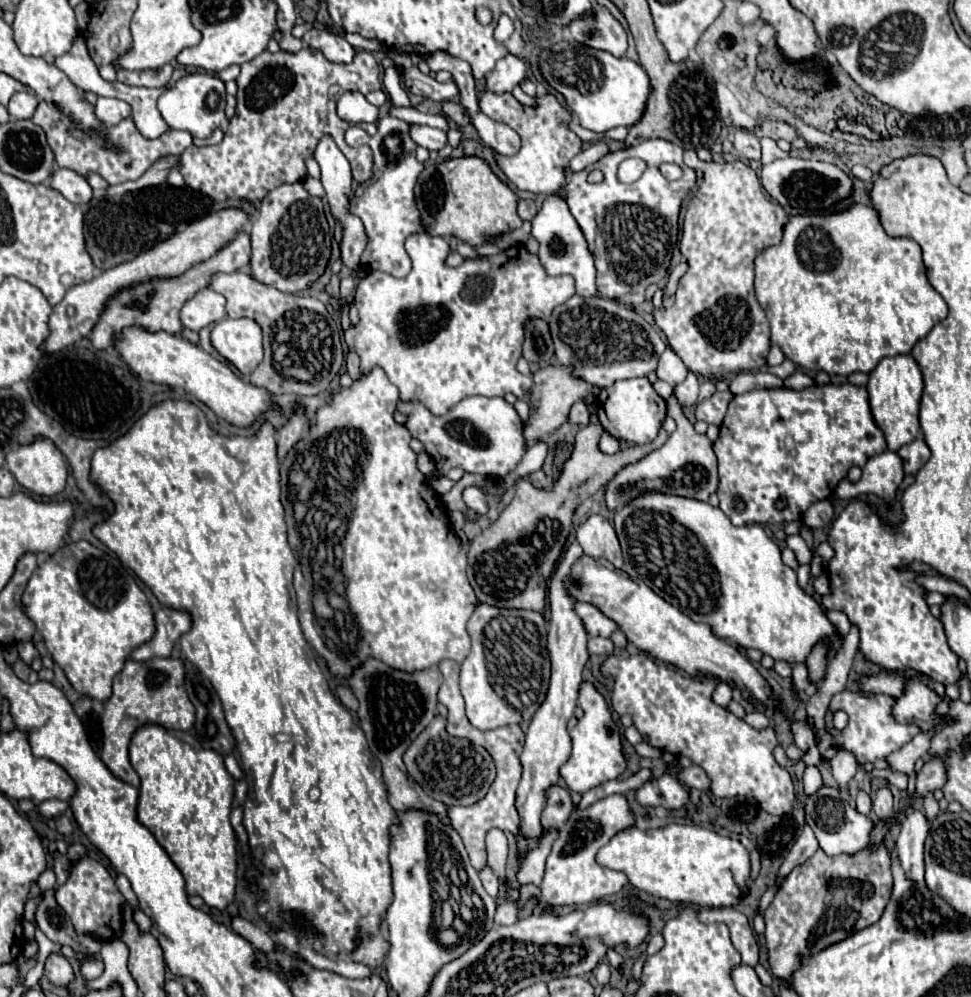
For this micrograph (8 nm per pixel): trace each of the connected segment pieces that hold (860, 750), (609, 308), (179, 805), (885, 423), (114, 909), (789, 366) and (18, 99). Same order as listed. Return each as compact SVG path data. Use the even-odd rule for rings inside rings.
M843 690L832 696L832 702L830 702L828 712L826 712L826 730L832 734L836 748L850 752L860 764L876 762L876 760L886 758L888 754L900 750L906 742L910 742L920 732L920 728L916 724L900 724L894 720L894 716L892 716L894 704L896 704L896 700L892 696L886 696L886 694L863 696L860 693ZM838 710L848 714L848 724L842 732L838 732L832 726L832 716Z
M572 296L560 304L548 318L558 364L576 366L576 376L600 388L612 386L618 380L648 376L656 370L660 354L666 350L666 340L656 326L648 324L632 308L592 296Z
M142 726L132 736L130 762L142 780L136 808L138 822L154 834L158 844L182 872L186 880L186 892L192 896L200 896L206 906L224 912L234 900L238 848L234 830L230 826L234 778L228 774L222 756L212 750L200 748L200 744L196 744L196 740L188 732L176 732L162 726Z
M900 354L892 358L882 358L878 366L870 372L868 380L868 396L870 396L870 408L876 424L886 436L888 450L898 450L900 446L912 442L920 434L918 424L918 410L920 410L920 396L922 396L922 372L912 354Z
M84 856L72 864L68 880L56 892L56 900L70 916L74 930L78 934L88 934L88 936L94 936L96 940L106 940L106 942L120 938L124 896L116 888L116 882L108 874L108 870L94 858Z
M786 358L780 366L768 366L768 372L784 380L784 378L788 378L792 372L796 372L796 366L794 366L794 362L792 362L792 360L788 360L788 358Z
M16 92L16 94L10 98L8 112L10 112L10 116L14 116L14 118L18 118L18 120L24 120L24 118L32 118L36 106L38 106L36 96L32 96L32 94L28 94L28 92Z

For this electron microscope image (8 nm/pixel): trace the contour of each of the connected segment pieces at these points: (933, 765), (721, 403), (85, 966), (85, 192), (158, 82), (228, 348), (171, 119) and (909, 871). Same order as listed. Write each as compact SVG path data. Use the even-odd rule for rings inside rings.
M934 756L930 760L924 762L924 768L920 770L918 778L916 778L916 792L914 798L918 796L926 796L928 792L934 792L938 788L942 788L948 780L948 768L942 756Z
M716 392L708 400L700 402L696 408L696 418L706 422L706 424L716 424L720 426L724 420L724 414L730 404L730 392Z
M96 956L96 958L90 960L90 962L82 962L82 966L80 966L80 974L82 974L86 980L94 980L94 978L102 976L102 972L104 972L104 962L102 962L100 956Z
M66 168L54 170L50 186L62 192L62 196L74 204L84 204L90 202L92 198L92 186L88 184L88 178L74 170L66 170Z
M172 68L148 70L148 72L118 72L118 80L130 86L154 86L164 88L172 78Z
M226 318L212 330L212 344L242 374L250 374L262 362L262 330L252 318Z
M194 72L178 80L158 98L158 110L164 116L164 120L170 124L170 128L184 130L198 138L210 138L212 132L220 128L220 124L226 120L224 106L226 106L224 84L206 72Z
M914 810L906 816L906 820L902 822L902 830L896 838L896 846L898 846L898 856L904 868L904 874L908 880L916 882L916 884L924 884L924 840L928 836L928 820L924 818L922 812Z

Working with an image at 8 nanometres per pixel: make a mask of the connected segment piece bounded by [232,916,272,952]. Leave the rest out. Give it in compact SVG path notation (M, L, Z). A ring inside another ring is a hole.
M236 916L232 920L232 930L238 932L240 936L244 936L248 942L252 942L256 948L264 948L264 952L272 952L272 936L268 936L268 932L262 932L260 928L256 928L252 922Z

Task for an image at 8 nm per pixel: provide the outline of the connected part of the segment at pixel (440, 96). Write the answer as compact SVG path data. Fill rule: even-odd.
M388 50L388 56L390 56L398 66L404 68L404 84L406 84L406 88L408 88L412 94L422 96L422 98L430 98L430 100L436 100L436 102L452 100L452 98L458 94L458 86L456 86L454 82L450 82L450 84L440 84L440 82L436 82L436 78L426 76L426 74L422 74L418 68L414 68L408 54Z

